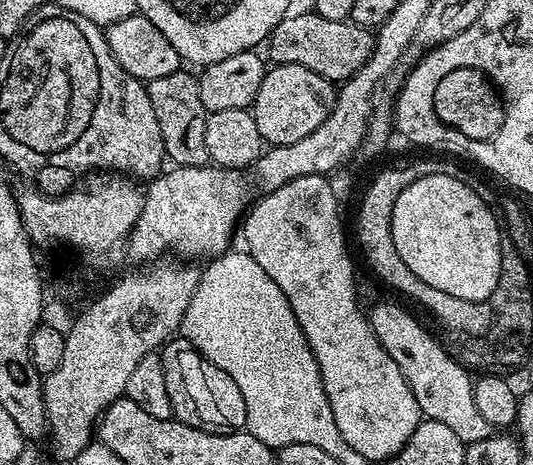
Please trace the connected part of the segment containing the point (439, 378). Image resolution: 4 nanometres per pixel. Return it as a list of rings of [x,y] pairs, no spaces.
[[[378,304],[369,309],[368,319],[376,338],[384,350],[388,350],[392,362],[400,366],[400,374],[404,374],[408,386],[412,386],[412,394],[416,394],[416,402],[425,419],[444,422],[444,426],[449,426],[465,445],[495,435],[495,428],[476,411],[471,373],[459,366],[439,337],[437,340],[412,313],[405,312],[398,304]]]

